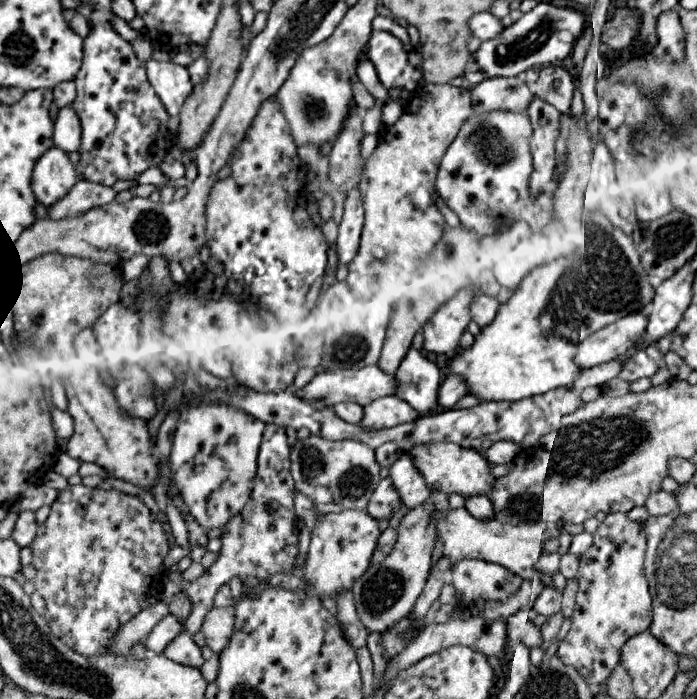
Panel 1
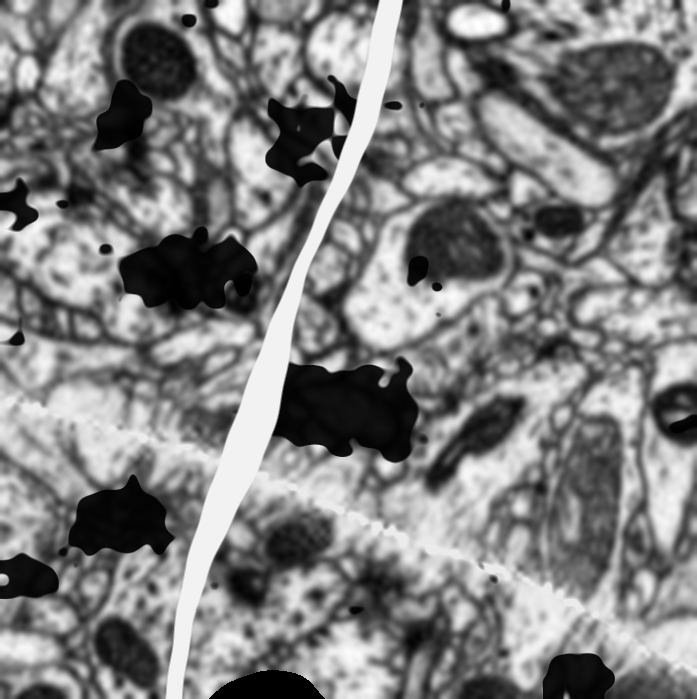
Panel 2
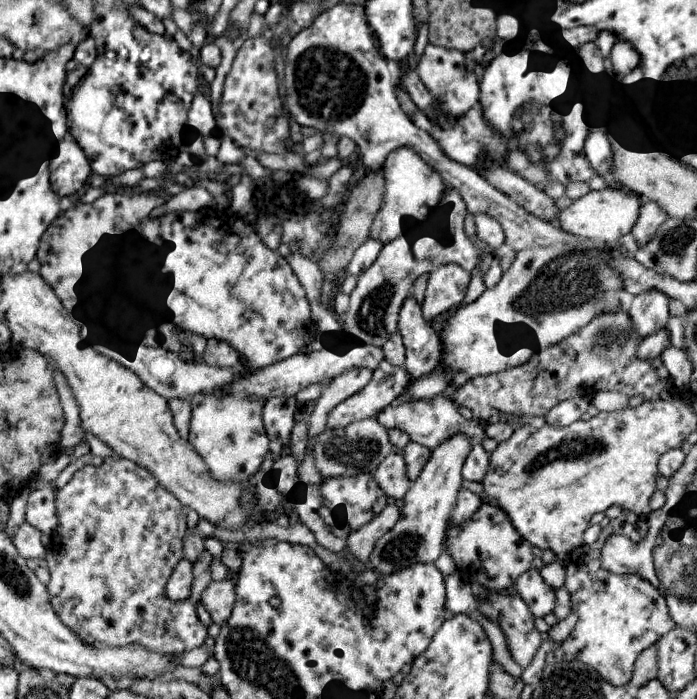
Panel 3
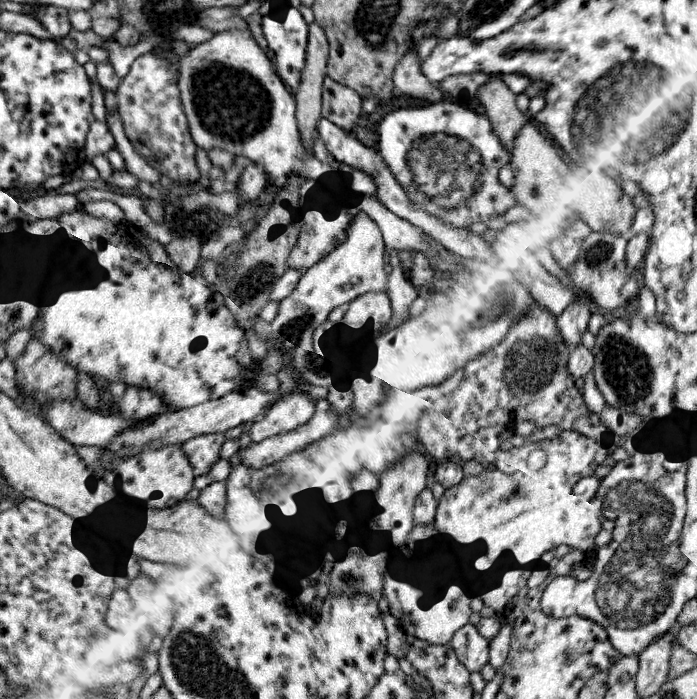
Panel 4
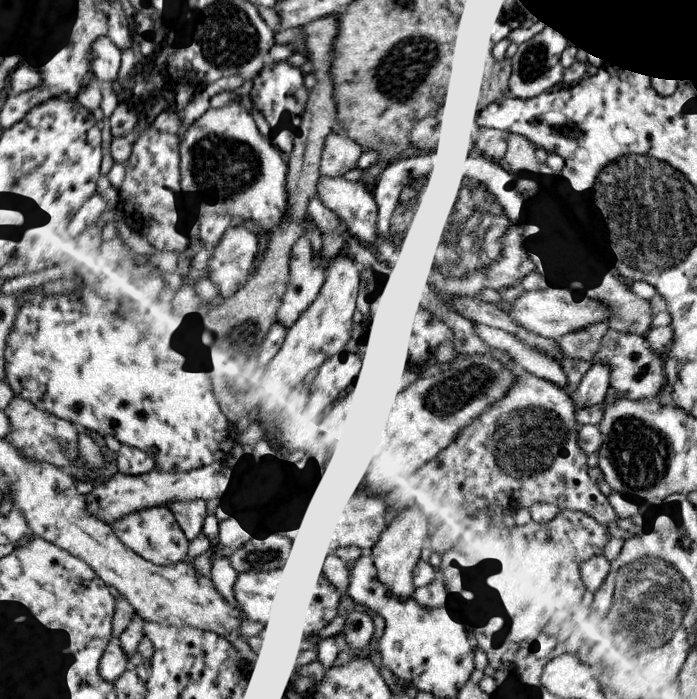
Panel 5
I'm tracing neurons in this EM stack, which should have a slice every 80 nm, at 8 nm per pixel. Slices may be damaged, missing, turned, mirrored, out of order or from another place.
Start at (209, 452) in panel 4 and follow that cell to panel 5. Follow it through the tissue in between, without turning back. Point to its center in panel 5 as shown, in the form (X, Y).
(189, 515)

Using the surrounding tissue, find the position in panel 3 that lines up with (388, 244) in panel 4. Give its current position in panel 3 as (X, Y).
(472, 212)

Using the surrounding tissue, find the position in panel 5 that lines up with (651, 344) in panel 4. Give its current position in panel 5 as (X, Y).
(666, 427)

